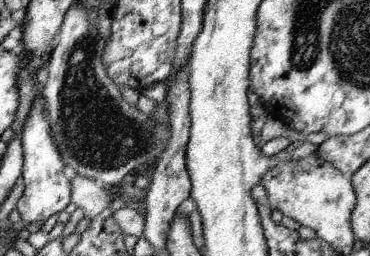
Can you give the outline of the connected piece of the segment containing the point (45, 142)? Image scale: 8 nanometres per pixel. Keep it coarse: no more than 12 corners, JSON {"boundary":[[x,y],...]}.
{"boundary":[[47,66],[22,126],[27,224],[44,222],[70,204],[63,155],[43,110]]}

